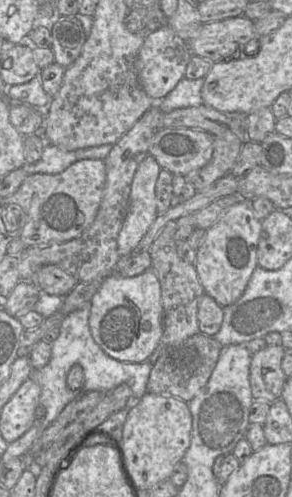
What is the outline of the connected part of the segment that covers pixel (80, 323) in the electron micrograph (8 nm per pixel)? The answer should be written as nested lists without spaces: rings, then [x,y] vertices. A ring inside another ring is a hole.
[[[91,302],[81,309],[70,313],[60,324],[60,334],[51,344],[52,354],[47,365],[34,369],[29,378],[33,379],[41,388],[40,404],[45,408],[42,420],[36,420],[39,435],[51,424],[72,400],[78,399],[83,392],[110,392],[122,383],[126,383],[132,390],[133,400],[139,401],[147,392],[147,383],[153,364],[148,360],[141,363],[127,363],[116,360],[106,354],[95,342],[89,328]],[[79,364],[84,371],[82,389],[72,390],[67,385],[70,368]]]

